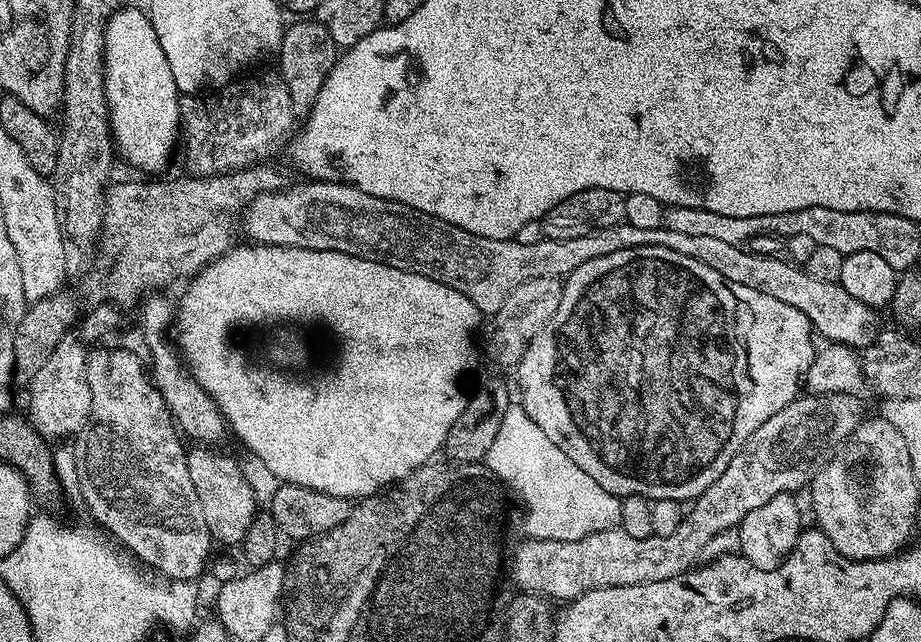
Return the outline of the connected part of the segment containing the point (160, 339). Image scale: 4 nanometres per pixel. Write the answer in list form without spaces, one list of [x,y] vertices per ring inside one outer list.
[[[152,294],[139,305],[140,332],[144,335],[144,344],[148,347],[146,364],[150,369],[152,385],[162,394],[162,402],[170,410],[172,420],[177,429],[185,437],[190,436],[192,441],[200,446],[216,446],[219,440],[226,436],[224,415],[218,410],[212,396],[198,386],[198,382],[192,377],[192,369],[184,362],[180,349],[176,347],[170,333],[174,328],[174,304],[164,297],[164,294]]]

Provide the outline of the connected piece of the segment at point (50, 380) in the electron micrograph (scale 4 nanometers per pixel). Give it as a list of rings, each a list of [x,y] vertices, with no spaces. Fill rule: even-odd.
[[[65,334],[54,346],[54,354],[46,358],[42,370],[38,370],[38,374],[34,374],[34,378],[26,386],[29,412],[27,415],[31,424],[40,431],[40,435],[49,441],[60,442],[65,438],[75,437],[77,435],[75,432],[83,424],[89,423],[92,415],[92,399],[90,382],[86,378],[88,353],[89,349],[79,335]]]

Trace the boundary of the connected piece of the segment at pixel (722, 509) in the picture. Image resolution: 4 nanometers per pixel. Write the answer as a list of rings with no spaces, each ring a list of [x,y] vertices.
[[[818,392],[815,394],[800,394],[791,400],[774,418],[766,418],[754,434],[730,458],[730,466],[722,470],[722,474],[712,483],[702,495],[696,497],[692,508],[687,509],[681,524],[670,537],[651,536],[650,538],[630,538],[620,527],[602,530],[590,534],[581,540],[534,540],[524,538],[515,545],[510,561],[510,580],[521,593],[529,596],[547,598],[555,602],[571,602],[582,594],[595,588],[617,588],[618,586],[634,586],[635,584],[649,584],[662,582],[666,578],[674,578],[678,574],[687,572],[703,557],[704,549],[713,543],[719,532],[727,528],[735,529],[750,514],[765,502],[770,502],[783,492],[799,493],[799,488],[807,489],[817,472],[832,459],[834,453],[847,440],[849,434],[856,429],[862,419],[860,413],[860,396],[850,394],[830,394]]]

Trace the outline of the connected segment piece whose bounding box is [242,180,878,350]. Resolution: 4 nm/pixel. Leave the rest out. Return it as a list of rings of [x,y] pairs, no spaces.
[[[326,180],[304,182],[279,191],[264,192],[256,196],[243,209],[242,232],[249,241],[257,244],[277,244],[278,246],[294,246],[295,248],[309,248],[310,250],[334,250],[342,254],[354,254],[358,258],[373,260],[386,266],[394,266],[394,270],[406,270],[410,274],[422,274],[426,278],[434,278],[434,282],[442,282],[458,294],[466,294],[470,302],[474,302],[477,313],[494,314],[510,298],[510,290],[514,286],[522,286],[522,282],[530,282],[530,278],[555,276],[566,278],[578,266],[590,262],[590,258],[602,258],[606,254],[614,254],[617,250],[630,250],[638,246],[666,246],[666,250],[675,250],[677,254],[686,254],[686,258],[695,258],[710,266],[710,270],[718,270],[722,278],[730,282],[738,282],[738,286],[750,286],[754,290],[762,290],[770,294],[770,298],[778,298],[778,302],[786,302],[786,306],[794,306],[796,312],[802,313],[817,333],[825,337],[825,341],[833,344],[844,344],[848,348],[857,350],[867,349],[878,336],[876,328],[877,309],[858,302],[846,294],[846,290],[839,282],[822,282],[814,278],[803,267],[789,262],[787,259],[779,260],[776,254],[765,254],[760,250],[751,250],[739,244],[721,242],[699,234],[681,234],[666,227],[640,229],[628,223],[605,228],[593,228],[590,232],[583,232],[580,236],[566,238],[565,240],[549,240],[547,238],[533,244],[519,244],[517,240],[495,240],[482,238],[478,234],[470,234],[470,230],[462,230],[458,226],[446,223],[442,218],[434,218],[425,212],[406,206],[402,202],[374,198],[374,194],[366,194],[366,190],[358,190],[352,184],[333,184]]]

